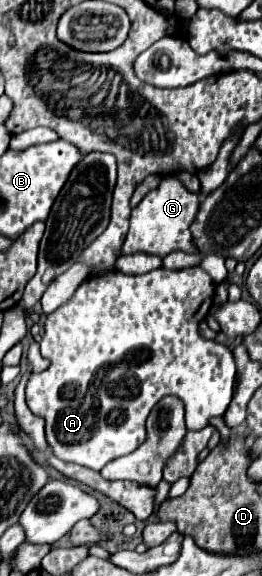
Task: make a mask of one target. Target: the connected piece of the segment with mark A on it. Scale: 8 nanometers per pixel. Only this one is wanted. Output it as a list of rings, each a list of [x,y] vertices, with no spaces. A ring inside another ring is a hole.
[[[191,266],[191,268],[183,268],[183,270],[155,268],[155,270],[151,270],[147,274],[141,274],[141,276],[127,276],[127,274],[121,274],[121,272],[113,270],[113,272],[107,272],[107,274],[99,276],[99,278],[87,278],[77,288],[75,296],[67,304],[63,304],[61,308],[57,308],[53,314],[49,314],[45,318],[45,334],[43,334],[43,340],[41,340],[41,356],[49,358],[51,366],[41,374],[31,374],[31,378],[27,382],[27,404],[29,404],[31,412],[45,418],[45,422],[47,422],[47,426],[45,426],[47,442],[49,442],[53,454],[59,460],[75,462],[75,464],[81,464],[81,466],[87,466],[87,468],[93,468],[93,470],[101,470],[107,462],[133,452],[137,446],[145,442],[145,434],[147,434],[145,420],[147,420],[151,408],[167,394],[175,395],[183,400],[183,404],[185,404],[185,420],[187,420],[189,430],[199,430],[199,428],[209,424],[209,418],[223,416],[223,412],[227,410],[227,406],[231,402],[231,396],[233,396],[233,380],[235,380],[233,354],[225,344],[205,340],[197,332],[199,322],[207,316],[207,312],[209,312],[209,308],[213,304],[213,290],[215,290],[213,280],[199,266]],[[87,392],[95,392],[93,394],[95,398],[93,398],[91,406],[85,400]]]

